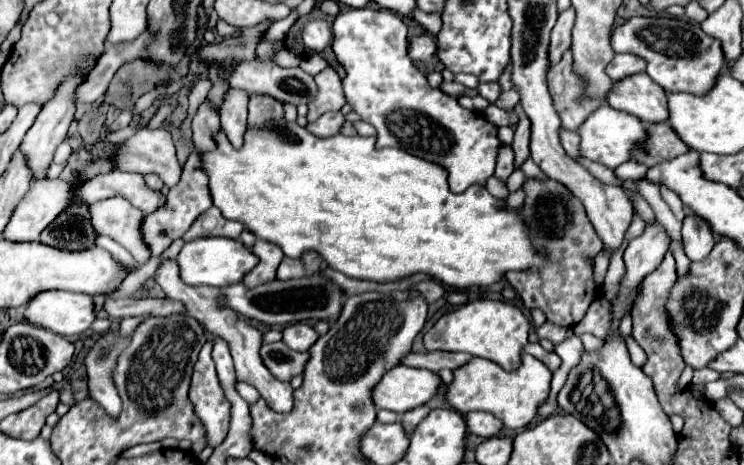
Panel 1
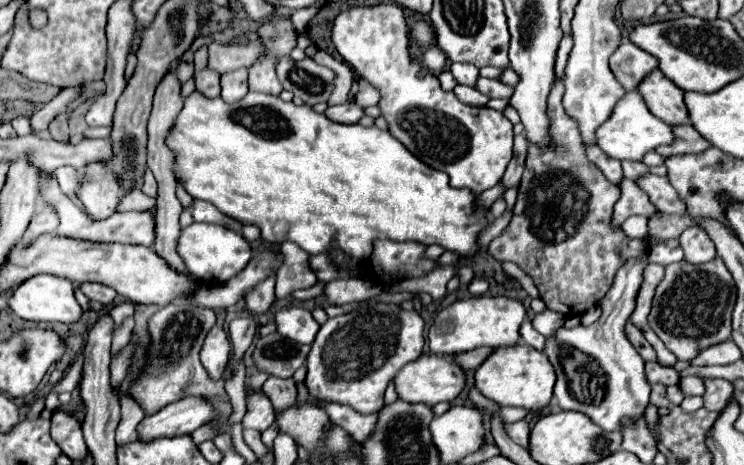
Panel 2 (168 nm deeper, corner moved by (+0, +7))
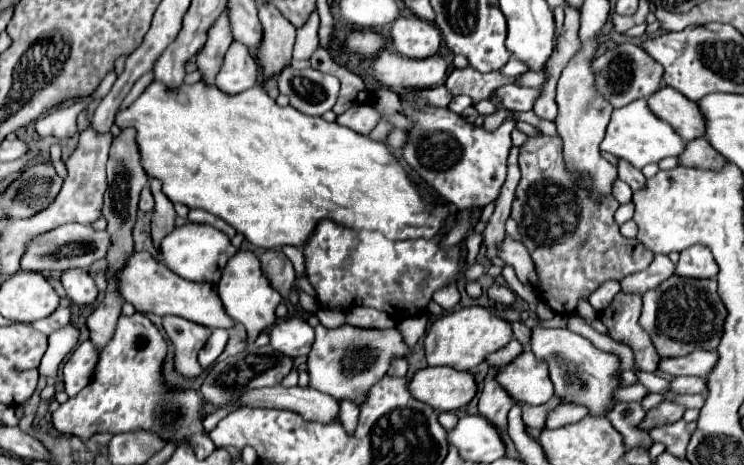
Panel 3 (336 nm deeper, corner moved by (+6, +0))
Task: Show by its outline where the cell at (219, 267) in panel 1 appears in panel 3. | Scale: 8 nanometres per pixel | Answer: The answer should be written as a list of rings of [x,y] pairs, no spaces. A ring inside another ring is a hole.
[[[186,223],[182,227],[176,227],[160,243],[160,253],[162,253],[166,267],[170,267],[182,279],[200,281],[200,283],[204,281],[204,283],[212,283],[212,285],[218,283],[224,265],[236,251],[238,249],[230,243],[226,233],[222,233],[210,225],[202,225],[202,223]]]

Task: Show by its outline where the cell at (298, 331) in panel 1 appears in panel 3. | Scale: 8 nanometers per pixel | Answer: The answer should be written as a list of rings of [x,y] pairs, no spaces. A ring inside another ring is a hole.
[[[302,317],[280,319],[270,329],[270,345],[274,351],[284,353],[292,359],[308,355],[314,343],[314,329]]]

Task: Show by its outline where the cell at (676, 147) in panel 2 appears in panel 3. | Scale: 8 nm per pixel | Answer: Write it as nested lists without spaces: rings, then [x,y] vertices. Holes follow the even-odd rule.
[[[706,137],[694,139],[686,145],[686,151],[680,155],[680,163],[686,167],[696,167],[696,169],[710,169],[710,171],[720,171],[728,159],[722,157]]]

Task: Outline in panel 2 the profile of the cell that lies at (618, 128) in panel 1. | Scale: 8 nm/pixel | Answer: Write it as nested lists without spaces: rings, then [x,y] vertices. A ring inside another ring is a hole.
[[[626,92],[616,108],[612,110],[612,118],[602,124],[602,128],[596,130],[596,144],[602,148],[604,154],[616,158],[616,160],[642,160],[642,156],[650,150],[654,150],[660,144],[670,144],[674,140],[672,128],[658,120],[644,104],[642,96],[638,92]]]

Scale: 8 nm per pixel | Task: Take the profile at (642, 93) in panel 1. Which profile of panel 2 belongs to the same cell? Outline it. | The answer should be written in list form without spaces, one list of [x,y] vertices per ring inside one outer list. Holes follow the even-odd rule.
[[[660,70],[650,72],[636,88],[652,114],[670,126],[688,122],[688,110],[684,106],[684,92],[670,82]]]

